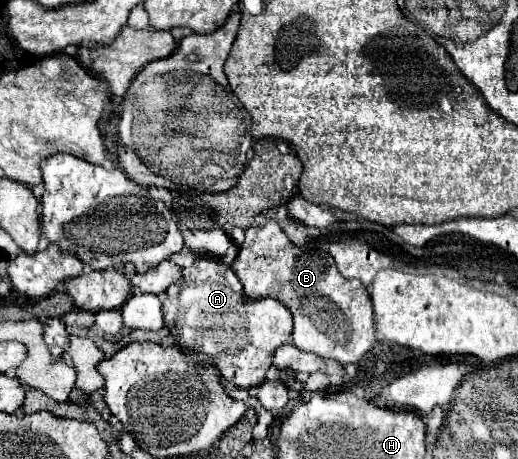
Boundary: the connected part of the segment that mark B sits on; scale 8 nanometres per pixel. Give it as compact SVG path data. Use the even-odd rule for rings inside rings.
M266 220L262 226L252 226L246 230L246 240L240 246L236 260L230 264L232 272L240 278L244 286L244 294L248 300L260 298L274 298L282 302L294 316L294 344L304 350L318 354L320 358L334 358L340 364L356 364L362 360L366 352L370 352L376 344L376 328L374 328L374 314L372 302L366 286L358 280L346 280L338 274L334 266L334 258L322 250L302 250L294 246L290 238L282 232L276 220Z

